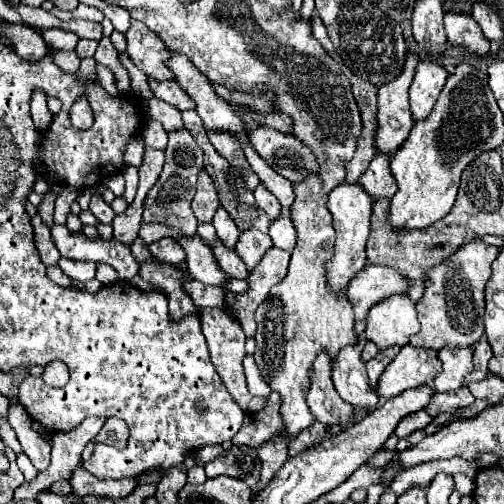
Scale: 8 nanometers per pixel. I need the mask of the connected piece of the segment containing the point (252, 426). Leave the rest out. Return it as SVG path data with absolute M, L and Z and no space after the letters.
M272 391L268 395L268 405L262 411L246 415L244 425L234 435L232 443L260 447L260 443L274 439L274 435L280 435L280 431L284 431L284 419L280 419L280 395Z

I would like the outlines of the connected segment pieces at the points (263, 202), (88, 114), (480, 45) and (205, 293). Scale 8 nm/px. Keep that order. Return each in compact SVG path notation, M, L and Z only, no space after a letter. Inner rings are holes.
M258 185L258 187L256 187L254 197L256 197L256 205L258 205L260 209L264 209L264 211L268 213L268 217L270 217L270 219L278 219L278 217L282 215L282 207L280 207L278 199L276 199L270 191L264 191L264 187L262 187L262 185Z
M84 97L78 99L78 101L72 105L70 119L72 119L72 125L74 125L76 129L88 129L88 127L92 127L94 115L92 115L92 109L90 109L90 105L88 105L88 101L86 101Z
M448 11L444 13L444 27L448 41L452 45L466 45L470 53L478 53L478 55L488 53L490 41L484 37L480 25L474 21L472 15Z
M184 277L182 279L182 289L190 295L190 299L194 301L196 309L204 309L204 307L224 307L224 289L222 287L208 287L204 283L200 283L198 279L190 279Z

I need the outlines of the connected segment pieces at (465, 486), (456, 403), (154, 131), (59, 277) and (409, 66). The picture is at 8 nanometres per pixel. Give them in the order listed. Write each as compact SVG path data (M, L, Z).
M456 473L454 481L456 481L456 489L460 491L460 495L472 495L472 491L474 491L474 481L472 479L468 479L462 473Z
M460 387L458 391L450 391L450 393L438 393L438 391L434 391L432 399L430 399L428 407L426 407L426 411L432 417L436 417L438 413L444 413L444 411L454 413L454 411L470 405L472 401L474 401L474 397L468 391L468 387Z
M149 121L142 133L142 139L143 141L146 141L146 145L148 145L148 147L152 147L152 149L164 150L168 135L166 135L166 131L164 131L164 128L160 123L156 121Z
M54 265L54 267L48 269L48 277L50 277L56 285L62 285L62 287L70 287L70 285L72 285L72 279L70 279L68 275L64 275L64 271L62 271L58 265Z
M408 53L404 71L378 89L378 133L376 147L380 153L394 153L410 135L414 119L408 105L408 89L414 79L418 55Z

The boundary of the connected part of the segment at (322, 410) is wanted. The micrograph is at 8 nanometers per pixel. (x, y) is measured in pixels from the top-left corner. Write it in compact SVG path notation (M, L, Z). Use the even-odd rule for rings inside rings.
M320 351L320 355L316 355L316 363L312 363L312 375L308 375L310 387L306 391L306 403L314 419L324 425L348 423L354 417L354 407L348 407L348 403L340 399L332 385L330 371L332 359L328 351Z

